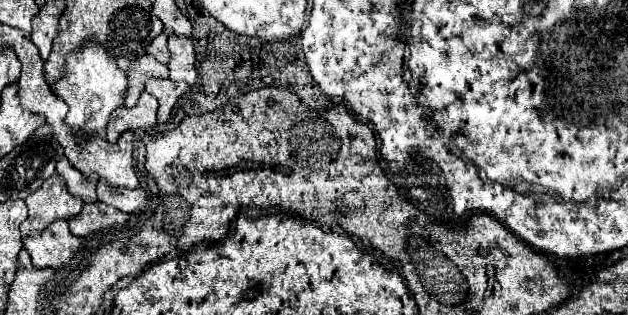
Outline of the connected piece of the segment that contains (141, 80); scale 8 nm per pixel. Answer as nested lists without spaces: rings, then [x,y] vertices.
[[[151,54],[141,56],[131,68],[129,68],[129,94],[125,96],[125,106],[137,106],[137,100],[141,92],[145,90],[145,82],[149,78],[169,78],[169,70],[165,64],[159,64]]]

